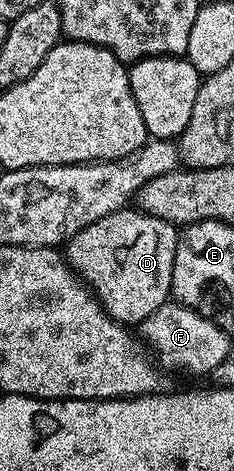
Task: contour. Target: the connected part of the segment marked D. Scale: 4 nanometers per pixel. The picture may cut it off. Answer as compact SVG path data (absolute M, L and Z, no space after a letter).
M129 206L114 214L106 214L106 218L98 218L98 222L78 230L78 234L66 241L66 259L72 265L72 271L91 288L110 319L125 326L140 326L146 318L150 318L150 314L154 314L154 310L158 310L158 306L169 303L172 296L177 239L177 225Z

